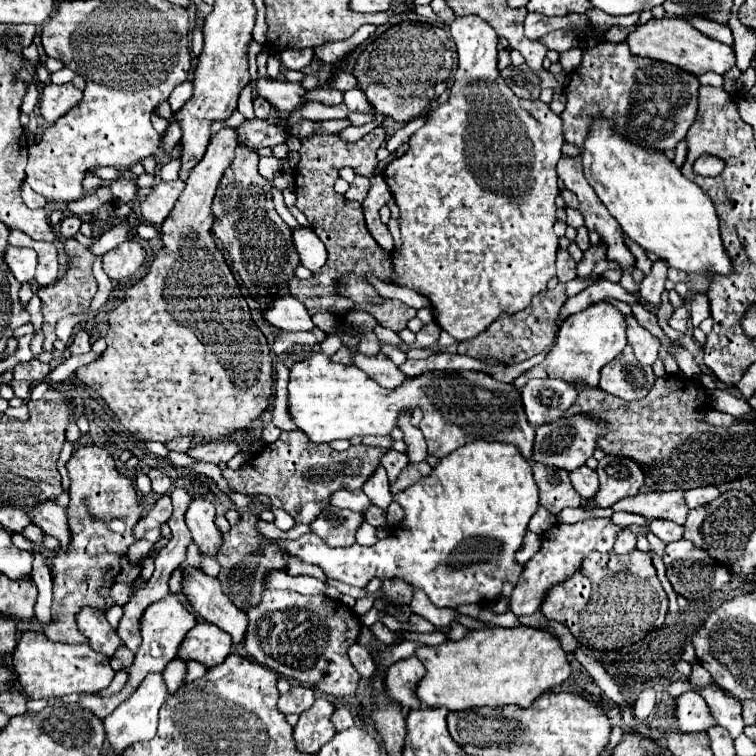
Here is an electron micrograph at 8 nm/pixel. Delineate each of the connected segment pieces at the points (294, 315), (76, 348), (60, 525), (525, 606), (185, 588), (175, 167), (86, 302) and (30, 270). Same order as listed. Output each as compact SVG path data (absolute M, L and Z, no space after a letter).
M292 295L276 297L272 307L264 313L264 317L280 331L312 331L316 325L312 323L306 307L296 301Z
M84 329L76 331L74 341L72 341L72 345L70 345L68 349L70 349L72 355L83 354L86 353L86 351L90 351L90 335L86 335Z
M48 501L48 505L36 505L34 509L30 509L30 513L36 525L46 535L58 539L64 549L70 545L70 529L68 529L68 517L64 507Z
M600 517L578 521L574 525L556 523L552 529L548 529L542 535L540 551L524 565L524 573L520 575L520 579L518 579L518 583L516 583L514 591L512 591L512 603L510 603L512 613L516 613L520 617L520 615L530 615L530 613L540 611L548 591L554 585L564 583L574 573L578 573L580 567L582 567L582 561L590 553L594 553L594 551L612 553L616 537L618 537L620 531L622 531L622 527L612 523L612 519L600 519Z
M184 567L182 569L182 595L188 599L190 607L206 621L218 625L232 635L234 643L242 643L246 631L246 613L240 611L222 593L220 581L206 575L202 569Z
M172 159L172 161L168 161L166 165L162 165L162 169L160 169L160 179L164 179L164 181L178 179L178 171L180 171L180 159Z
M90 255L88 259L76 259L74 265L66 271L66 275L62 279L58 279L56 283L52 283L50 287L40 287L38 289L38 297L42 299L42 315L44 315L44 323L42 323L42 331L46 335L44 339L44 351L52 351L52 345L56 341L54 337L54 327L58 323L58 319L68 317L68 315L80 315L84 311L90 309L90 303L98 291L98 283L92 275L92 263L94 263L94 255Z
M8 247L6 261L20 283L34 281L34 273L36 273L36 265L38 265L38 253L34 249Z

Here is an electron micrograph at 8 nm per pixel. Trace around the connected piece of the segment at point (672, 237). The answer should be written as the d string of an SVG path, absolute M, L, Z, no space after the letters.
M594 119L592 133L588 133L582 149L582 165L588 183L610 215L642 249L656 253L668 267L690 275L726 277L734 271L720 239L718 215L710 197L696 183L688 181L664 153L640 149L616 135L610 121Z

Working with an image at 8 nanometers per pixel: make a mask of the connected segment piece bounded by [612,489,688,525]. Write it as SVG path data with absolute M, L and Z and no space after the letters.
M680 489L668 493L638 493L636 497L618 501L616 505L612 505L612 509L638 513L646 519L670 519L678 525L682 525L688 515L684 493Z

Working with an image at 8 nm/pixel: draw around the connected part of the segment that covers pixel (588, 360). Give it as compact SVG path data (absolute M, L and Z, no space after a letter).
M602 299L586 307L584 311L564 319L564 323L560 325L556 343L552 345L546 359L540 365L522 373L518 379L514 379L514 385L522 389L528 379L550 377L550 379L562 379L566 383L574 383L580 379L580 381L586 381L590 387L596 387L600 379L600 369L606 363L610 363L626 347L626 343L628 343L626 341L626 317L612 303Z

